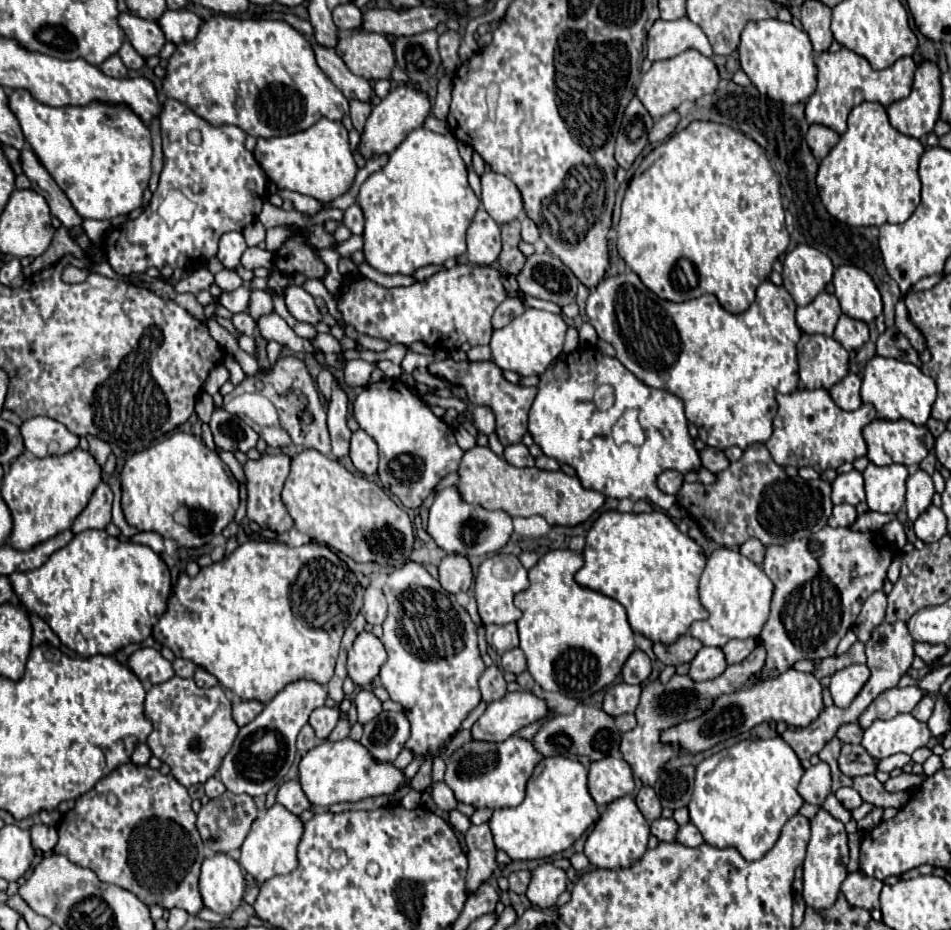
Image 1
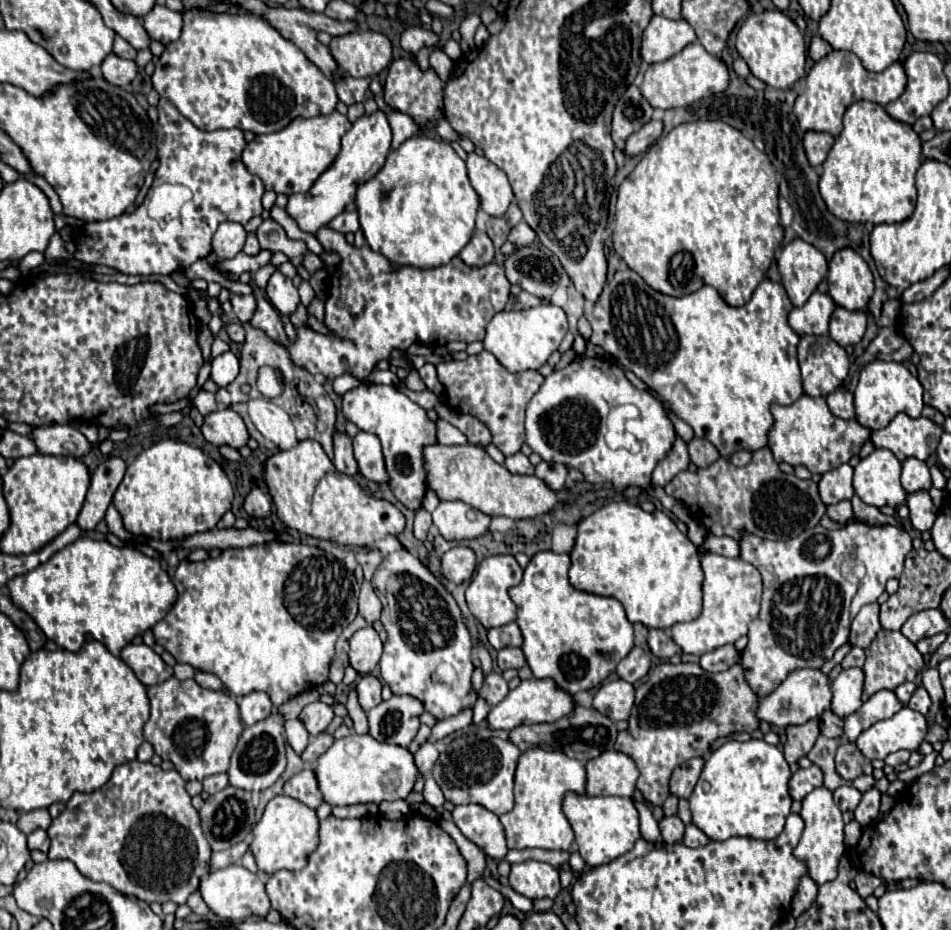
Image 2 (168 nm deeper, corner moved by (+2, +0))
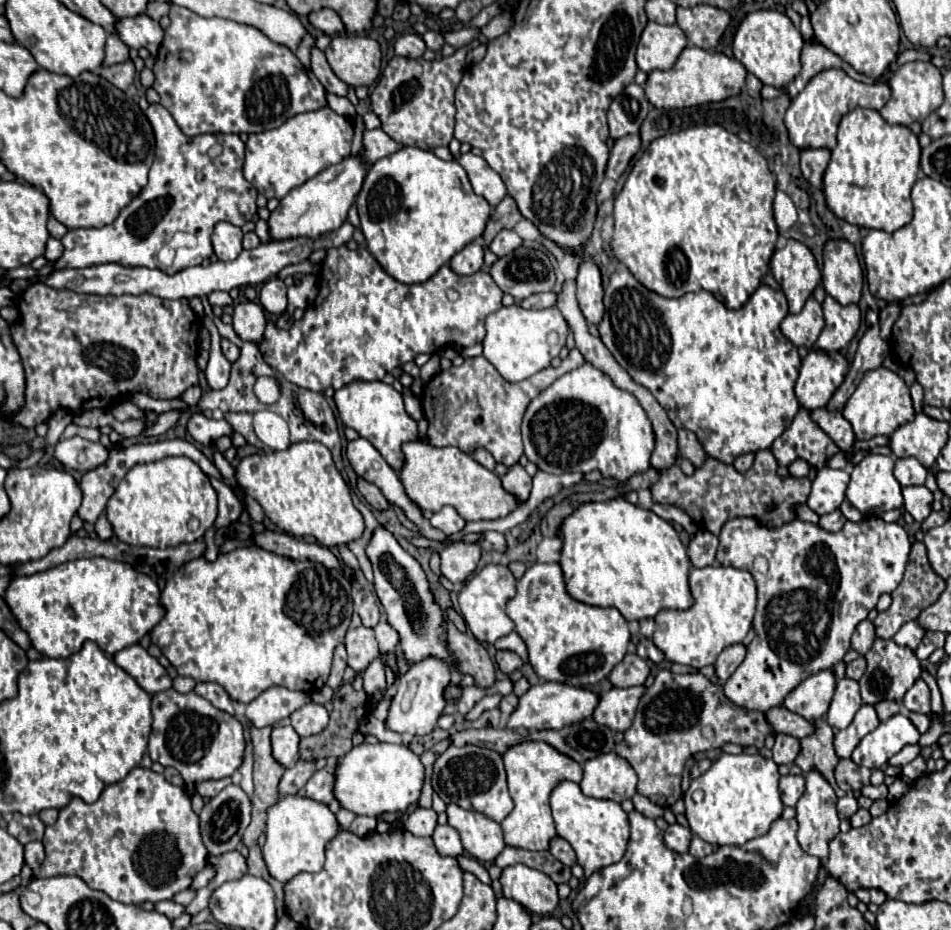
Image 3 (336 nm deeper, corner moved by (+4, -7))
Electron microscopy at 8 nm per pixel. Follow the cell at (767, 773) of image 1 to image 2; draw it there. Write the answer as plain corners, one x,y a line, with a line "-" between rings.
729,739
705,761
701,777
689,797
693,823
713,841
725,841
737,835
775,839
791,813
789,779
791,771
779,747
761,739

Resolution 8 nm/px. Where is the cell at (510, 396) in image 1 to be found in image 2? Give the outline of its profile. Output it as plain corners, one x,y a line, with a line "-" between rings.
489,351
479,355
469,355
465,361
451,361
437,365
439,381
443,385
443,403
455,413
467,413
477,417
493,435
493,445
505,453
505,457
515,455
525,443
525,407
529,399
543,385
543,375
539,371
509,373

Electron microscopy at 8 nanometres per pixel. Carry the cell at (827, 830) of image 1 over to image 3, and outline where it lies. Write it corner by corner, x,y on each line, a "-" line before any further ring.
811,770
809,774
805,774
805,778
807,778
807,790
801,796
801,800
797,802
797,822
799,822
797,840
807,854
817,856
819,860
827,860
829,842
831,842
831,838
835,838
839,834
839,816
837,816
837,808
835,808
837,796
835,796
833,788
829,786
829,782
819,772

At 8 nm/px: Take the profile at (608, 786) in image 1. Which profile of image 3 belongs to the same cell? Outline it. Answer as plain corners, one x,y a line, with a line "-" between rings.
615,752
599,754
599,758
583,764
583,780
579,786
585,796
623,802
633,798
637,774
631,764

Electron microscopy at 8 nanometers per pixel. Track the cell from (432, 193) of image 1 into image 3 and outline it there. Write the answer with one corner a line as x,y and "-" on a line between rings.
405,146
399,152
377,160
369,168
363,188
357,196
357,208
367,248
383,266
383,270
403,284
427,282
427,278
437,274
437,270
447,264
459,250
483,234
491,212
487,200
473,192
459,162
441,160
427,150
411,146

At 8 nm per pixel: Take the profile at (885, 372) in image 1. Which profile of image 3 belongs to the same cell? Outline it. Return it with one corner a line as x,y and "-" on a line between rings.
875,368
871,372
867,372
857,390
853,392
853,396
847,400
845,408
843,408
843,416
851,422
853,432
859,440
869,440
877,434
893,434
895,428
899,428
905,422
911,422
911,418
915,418
915,410
913,410
913,400
909,394
909,386
905,384
905,380
887,370
887,368

